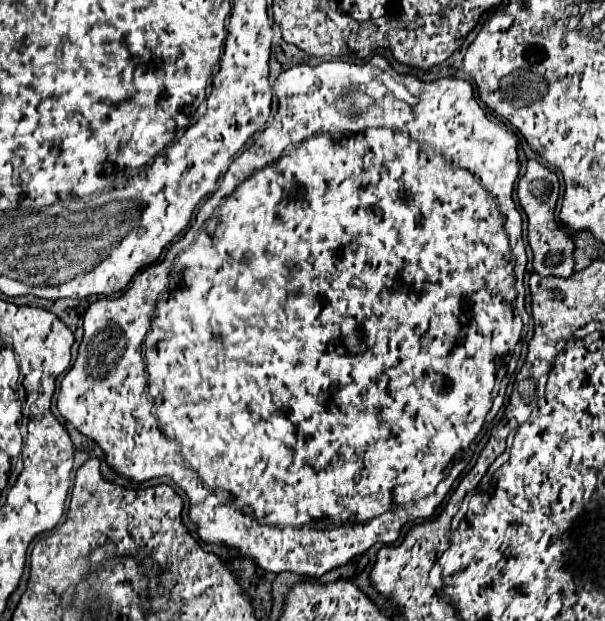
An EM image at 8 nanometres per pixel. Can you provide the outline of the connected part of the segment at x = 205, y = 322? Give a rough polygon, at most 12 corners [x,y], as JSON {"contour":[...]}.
{"contour":[[301,63],[59,413],[319,579],[522,348],[517,137]]}

